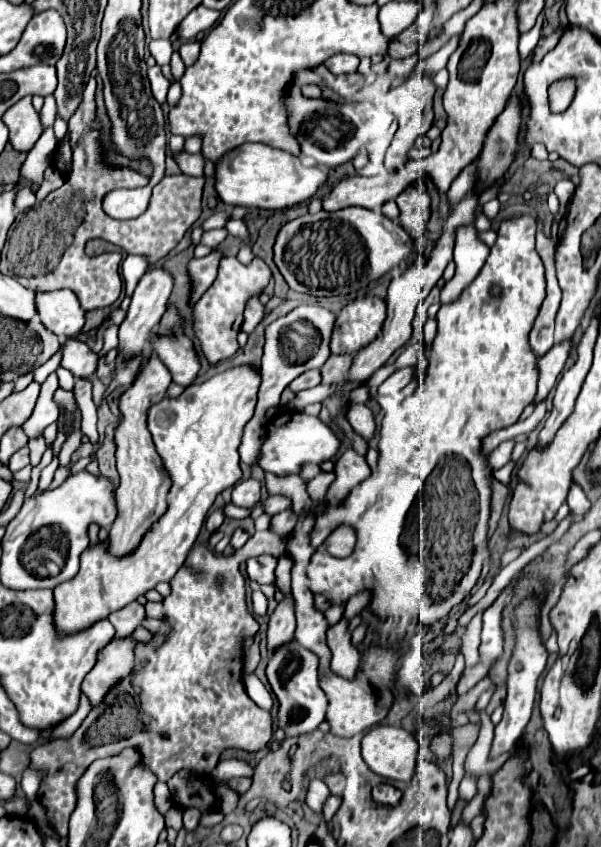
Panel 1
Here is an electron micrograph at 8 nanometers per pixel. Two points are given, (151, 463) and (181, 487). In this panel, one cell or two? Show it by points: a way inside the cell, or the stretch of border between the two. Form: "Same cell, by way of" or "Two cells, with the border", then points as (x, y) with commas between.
Two cells, with the border (160, 521), (160, 518), (164, 517), (165, 511), (168, 511), (172, 477), (167, 473), (162, 457), (156, 450), (148, 424)

